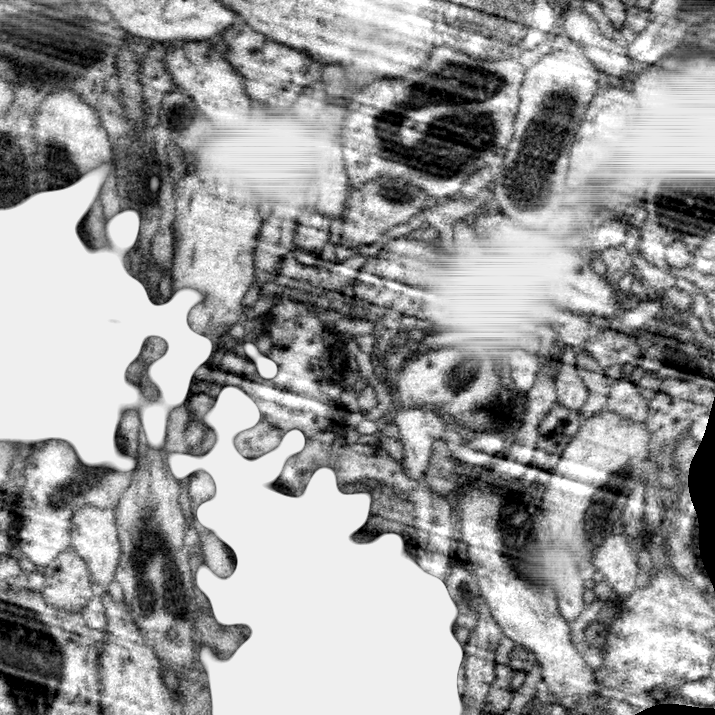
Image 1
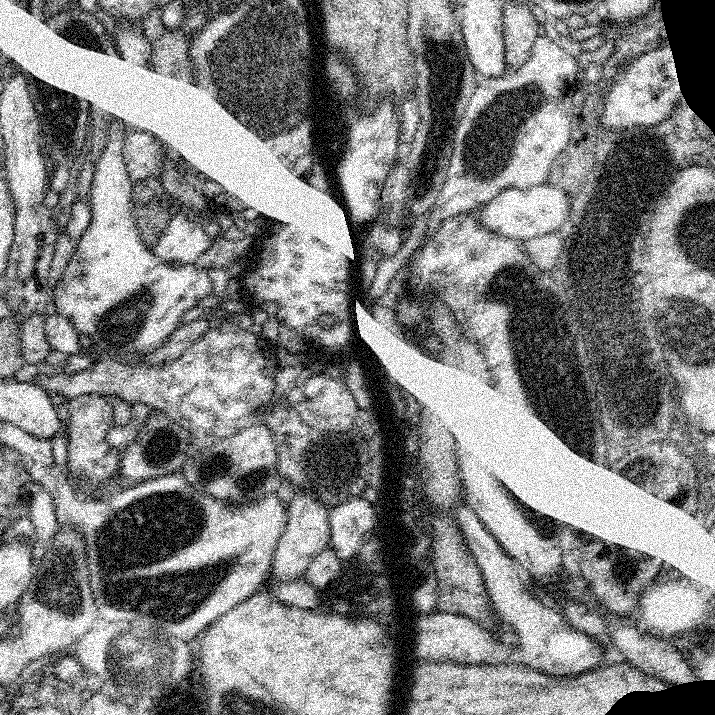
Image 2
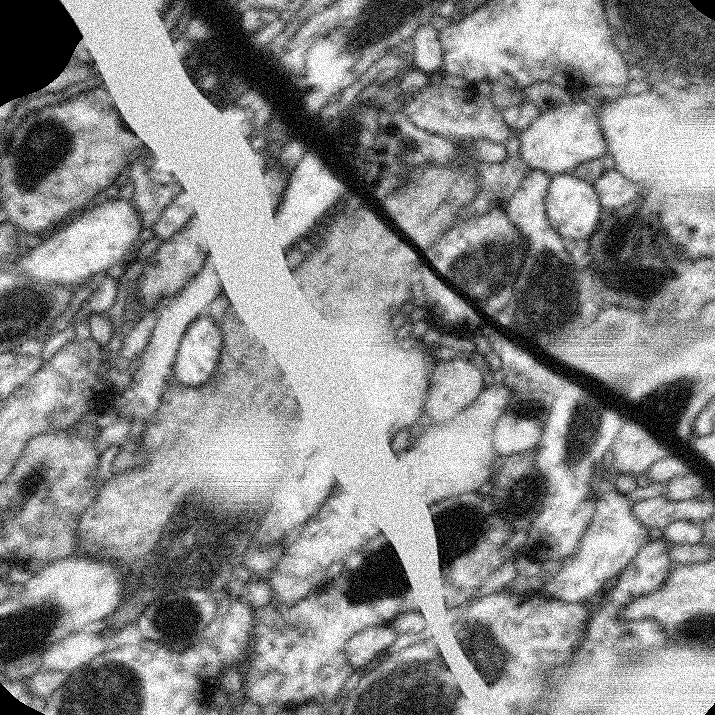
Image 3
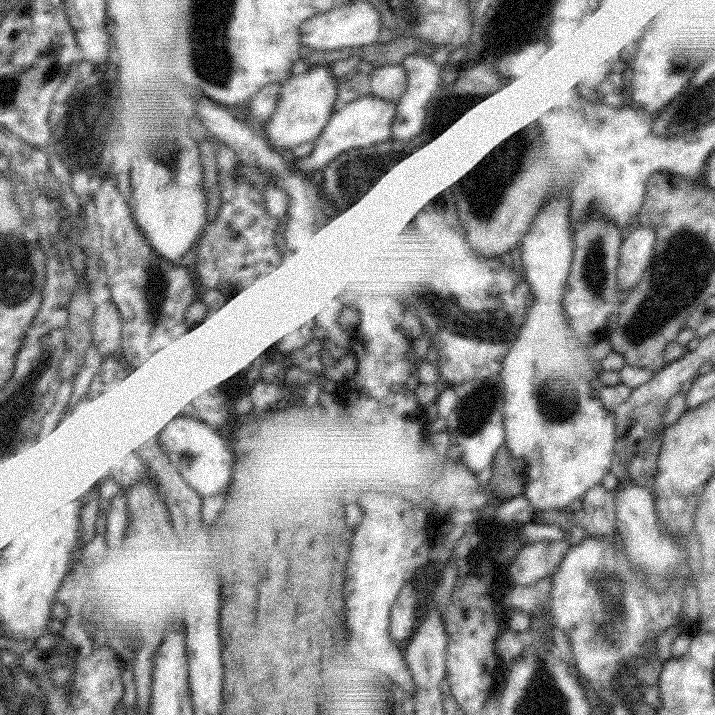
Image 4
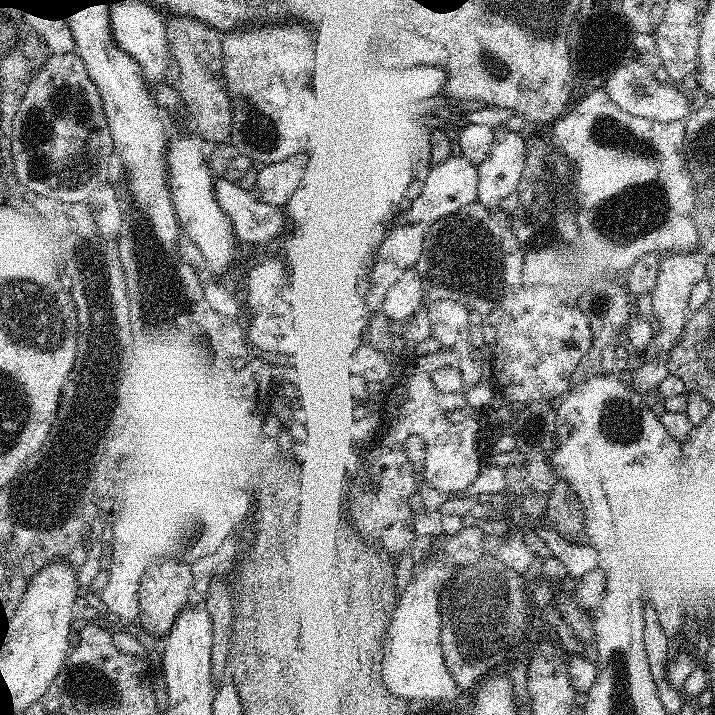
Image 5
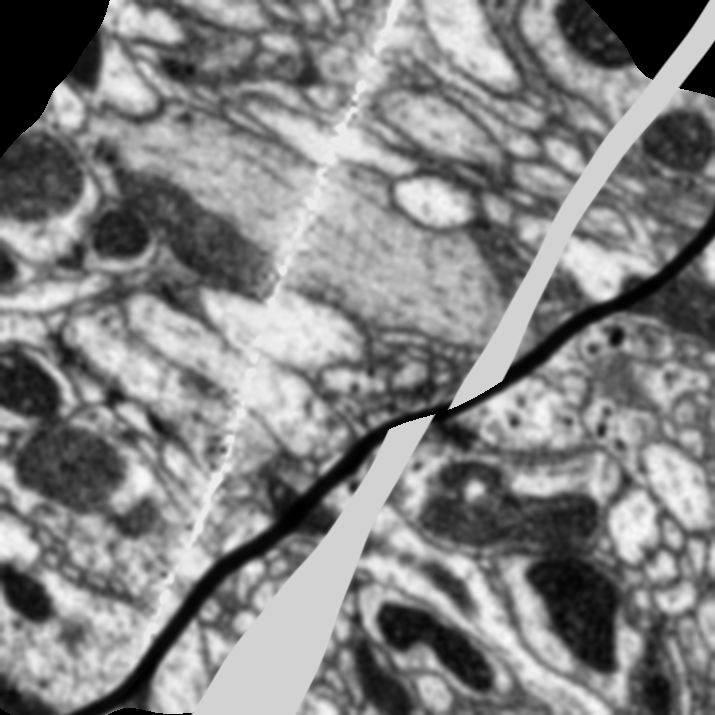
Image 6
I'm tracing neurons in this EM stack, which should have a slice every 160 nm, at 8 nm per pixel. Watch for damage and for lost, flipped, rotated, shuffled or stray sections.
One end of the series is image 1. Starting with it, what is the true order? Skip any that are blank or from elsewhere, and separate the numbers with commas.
1, 2, 5, 4, 6, 3

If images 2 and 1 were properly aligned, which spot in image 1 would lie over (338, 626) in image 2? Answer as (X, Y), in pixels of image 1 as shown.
(306, 30)

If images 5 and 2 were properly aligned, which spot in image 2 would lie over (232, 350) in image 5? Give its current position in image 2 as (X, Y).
(448, 329)

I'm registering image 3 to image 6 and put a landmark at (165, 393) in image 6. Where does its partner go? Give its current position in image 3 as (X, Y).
(339, 617)

